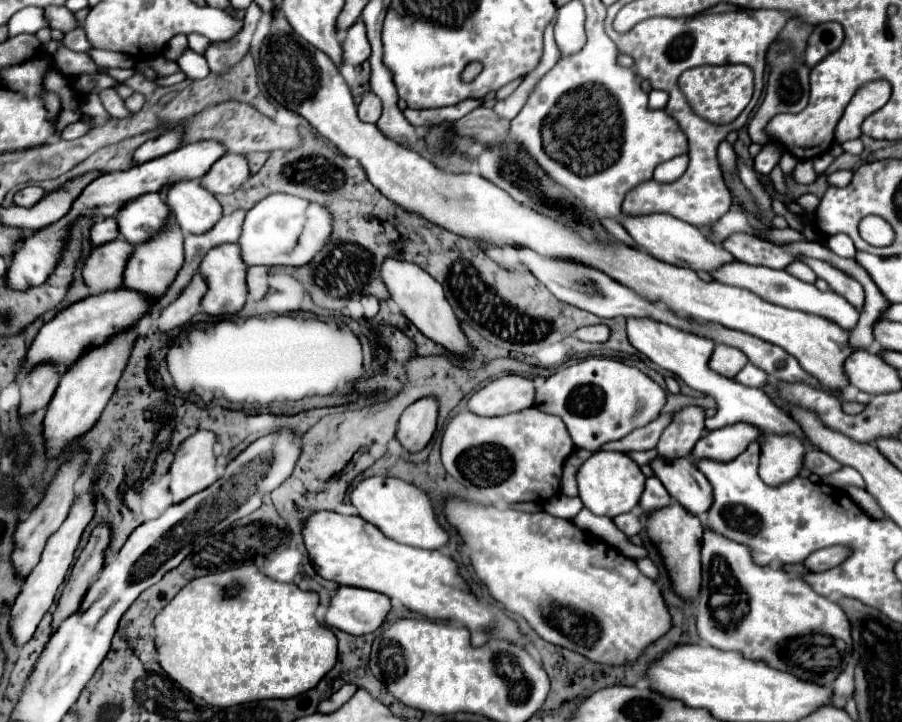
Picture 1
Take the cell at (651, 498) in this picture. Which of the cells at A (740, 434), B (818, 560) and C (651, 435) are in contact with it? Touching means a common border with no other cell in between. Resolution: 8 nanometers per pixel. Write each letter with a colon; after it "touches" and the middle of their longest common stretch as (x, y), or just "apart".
A: apart
B: apart
C: apart

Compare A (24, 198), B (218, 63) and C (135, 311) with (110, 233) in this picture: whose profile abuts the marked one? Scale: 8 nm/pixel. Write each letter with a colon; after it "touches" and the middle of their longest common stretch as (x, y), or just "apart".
A: apart
B: apart
C: apart

